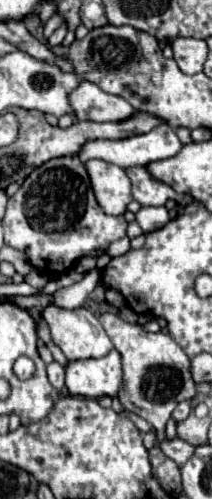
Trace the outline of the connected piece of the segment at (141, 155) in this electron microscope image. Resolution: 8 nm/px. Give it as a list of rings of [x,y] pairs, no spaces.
[[[160,123],[156,125],[150,133],[144,133],[144,135],[134,135],[134,137],[128,137],[128,139],[120,139],[120,141],[110,141],[110,139],[96,139],[96,141],[88,141],[82,151],[78,153],[80,161],[86,163],[90,159],[102,159],[102,161],[108,161],[108,163],[114,163],[122,169],[128,169],[128,167],[136,167],[136,165],[148,165],[152,161],[160,161],[160,159],[168,159],[168,157],[174,157],[178,151],[182,149],[182,143],[176,135],[176,131],[168,125],[168,123]]]

